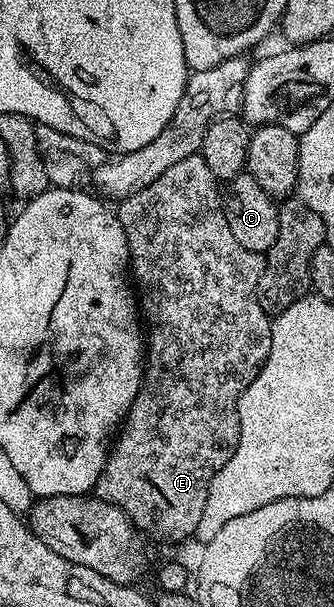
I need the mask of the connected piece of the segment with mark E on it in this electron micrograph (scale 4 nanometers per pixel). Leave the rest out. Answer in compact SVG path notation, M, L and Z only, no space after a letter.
M201 154L185 158L169 166L157 182L149 182L145 190L137 190L132 196L126 196L118 201L117 215L121 226L125 230L125 238L131 255L130 271L133 273L134 283L137 285L138 295L141 297L141 316L145 321L145 371L143 384L139 388L133 406L127 411L127 418L123 421L110 445L107 461L99 475L98 482L93 489L94 495L100 500L117 506L129 517L139 529L140 533L148 537L156 536L159 540L183 540L194 537L197 526L201 522L201 514L205 510L205 498L209 498L209 486L216 474L228 464L231 455L239 441L239 399L241 394L257 378L263 369L263 363L269 358L271 345L272 317L265 310L261 310L259 301L259 279L263 273L264 253L245 250L233 233L229 231L229 222L225 222L223 213L223 198L221 195L221 181L209 168L209 163Z

